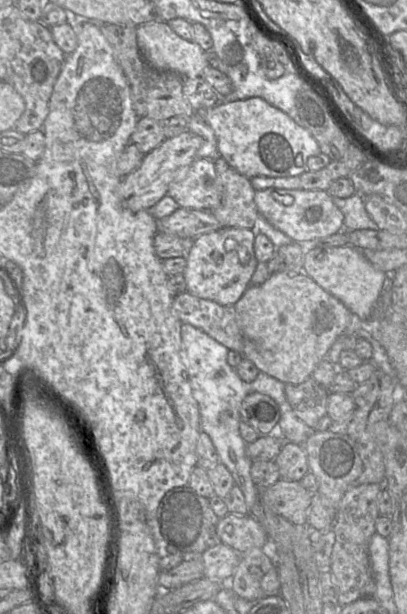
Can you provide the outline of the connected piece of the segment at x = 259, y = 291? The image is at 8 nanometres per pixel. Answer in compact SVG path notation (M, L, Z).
M304 272L271 274L263 284L250 285L234 307L244 340L244 358L252 361L260 372L284 384L301 384L311 377L319 362L326 358L337 337L352 325L353 317L353 313L339 299L324 290Z

